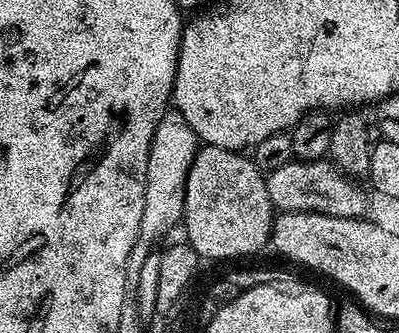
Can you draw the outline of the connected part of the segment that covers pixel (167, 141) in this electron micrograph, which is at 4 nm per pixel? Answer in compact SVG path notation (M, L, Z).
M170 109L166 111L165 116L159 121L155 129L155 137L149 146L149 156L147 157L147 181L145 182L145 204L143 205L143 221L141 222L141 238L138 239L135 249L129 258L129 279L135 280L139 277L139 269L143 266L143 261L151 254L152 245L156 239L161 239L173 226L182 222L185 213L185 182L187 173L191 169L191 161L197 155L199 150L199 140L187 125L187 121L177 110Z

